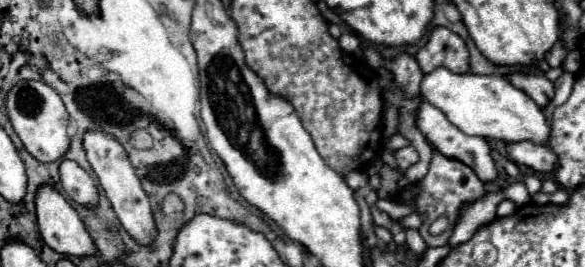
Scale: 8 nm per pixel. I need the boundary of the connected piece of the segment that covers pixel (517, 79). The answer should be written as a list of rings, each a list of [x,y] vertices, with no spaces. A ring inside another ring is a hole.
[[[513,73],[513,75],[509,75],[509,81],[511,81],[511,85],[525,91],[531,99],[535,99],[535,103],[539,103],[539,107],[547,107],[555,95],[555,85],[541,73],[531,73],[531,75]]]

